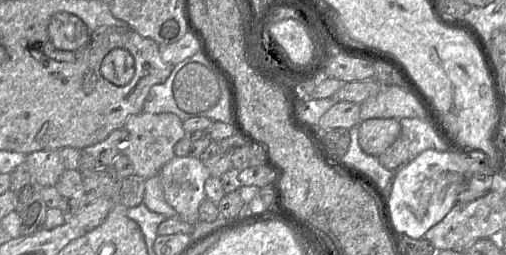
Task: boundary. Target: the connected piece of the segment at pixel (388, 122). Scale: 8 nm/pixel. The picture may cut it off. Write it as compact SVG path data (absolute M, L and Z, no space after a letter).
M367 119L359 126L359 144L365 153L378 157L394 143L400 132L400 119Z

